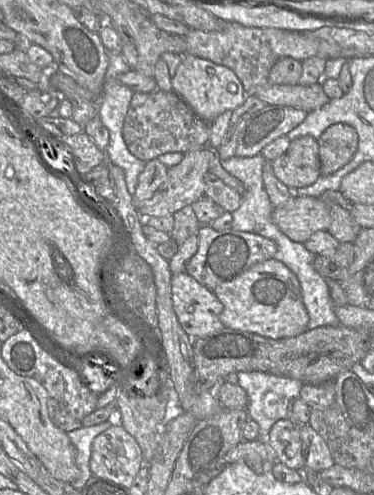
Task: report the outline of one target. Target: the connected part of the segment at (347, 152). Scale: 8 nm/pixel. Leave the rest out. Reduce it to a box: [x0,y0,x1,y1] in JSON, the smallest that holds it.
[317,123,358,176]

